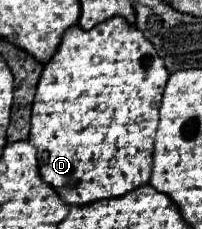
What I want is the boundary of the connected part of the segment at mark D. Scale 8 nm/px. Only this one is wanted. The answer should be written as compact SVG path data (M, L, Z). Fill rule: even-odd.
M112 17L112 19L96 25L90 31L82 31L78 25L74 25L66 31L56 55L44 65L40 83L36 87L36 97L34 97L34 105L32 105L32 127L30 127L30 141L40 155L40 177L50 187L54 187L54 191L60 195L60 199L64 199L64 203L88 205L88 203L94 203L100 199L122 197L150 181L154 135L156 135L156 127L158 127L158 119L160 119L160 99L162 99L168 77L170 77L170 73L166 71L164 61L156 55L156 49L152 47L152 43L148 43L148 39L144 39L144 35L140 35L140 31L136 31L136 27L128 25L126 19L122 19L122 17Z

